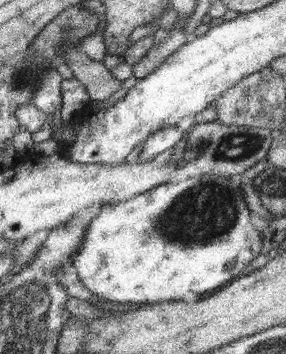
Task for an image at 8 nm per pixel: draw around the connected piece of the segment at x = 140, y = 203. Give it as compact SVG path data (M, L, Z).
M200 175L194 179L188 179L179 183L164 183L148 192L134 196L132 199L121 201L120 203L107 203L102 206L102 211L98 217L94 217L88 224L77 253L72 255L71 265L81 279L82 285L87 291L94 293L104 302L114 303L141 303L155 304L160 302L174 302L184 299L186 293L195 293L197 296L208 291L216 291L222 286L226 286L233 279L238 277L238 273L254 261L254 257L260 253L260 233L250 221L250 210L246 206L242 191L242 185L233 188L230 184L230 177L210 177L210 175Z

